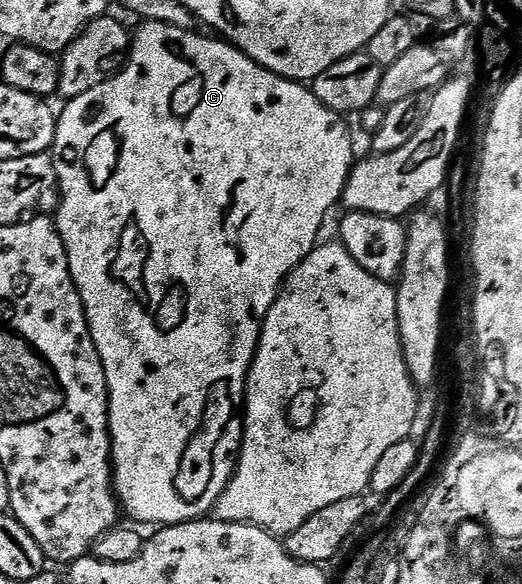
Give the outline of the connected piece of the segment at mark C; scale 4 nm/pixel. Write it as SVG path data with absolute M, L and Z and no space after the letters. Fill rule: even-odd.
M144 22L139 26L141 28L137 32L131 33L126 63L120 71L116 75L108 77L107 80L103 80L98 86L86 90L86 94L76 96L63 105L64 113L61 111L56 121L56 140L52 144L50 155L60 179L60 207L54 216L56 228L64 243L72 281L82 298L84 309L88 315L88 325L90 334L94 338L94 346L98 350L98 354L102 358L102 366L106 370L108 431L112 433L112 483L116 490L116 498L120 502L121 509L127 515L129 512L137 520L137 522L135 521L137 525L167 526L207 517L215 509L218 498L226 490L230 478L236 472L236 463L240 460L240 446L244 442L244 422L241 416L248 394L248 371L258 350L260 332L264 329L264 320L267 319L274 302L280 296L280 290L284 287L284 281L287 280L289 274L316 249L316 245L321 239L320 227L323 226L328 211L335 204L341 203L344 188L348 185L348 175L352 172L354 155L352 156L352 136L348 133L347 122L344 121L347 119L341 113L330 110L322 102L318 102L311 87L305 86L301 81L288 80L284 76L266 70L261 64L251 60L242 49L215 35L203 36L200 30L187 32L178 26L170 26L166 22Z

